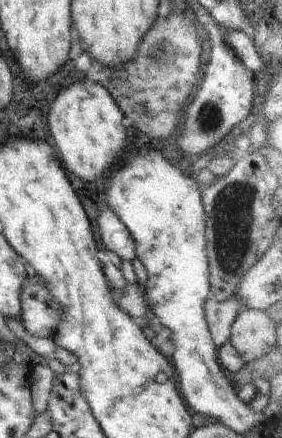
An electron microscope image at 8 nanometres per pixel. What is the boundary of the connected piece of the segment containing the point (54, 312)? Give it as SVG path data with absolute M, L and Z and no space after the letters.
M26 265L26 281L20 295L20 315L26 329L33 337L54 337L60 323L60 307L52 301L36 271Z

